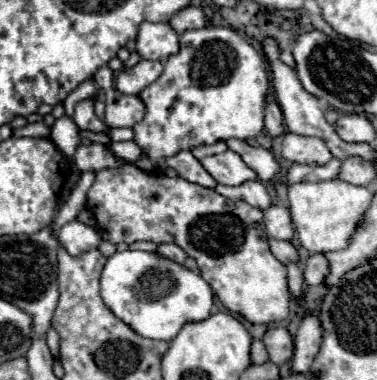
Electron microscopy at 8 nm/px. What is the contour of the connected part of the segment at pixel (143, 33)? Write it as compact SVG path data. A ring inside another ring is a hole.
M144 22L140 24L140 32L136 38L136 52L146 60L166 60L170 54L176 54L180 48L178 34L170 28L170 24L160 22Z

